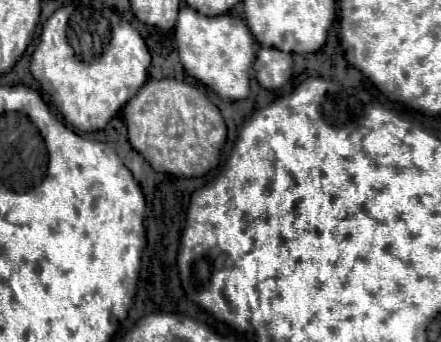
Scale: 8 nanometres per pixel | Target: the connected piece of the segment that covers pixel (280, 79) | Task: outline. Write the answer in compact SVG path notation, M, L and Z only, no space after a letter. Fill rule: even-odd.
M261 47L255 57L255 77L265 89L279 89L291 77L291 55L273 47Z

